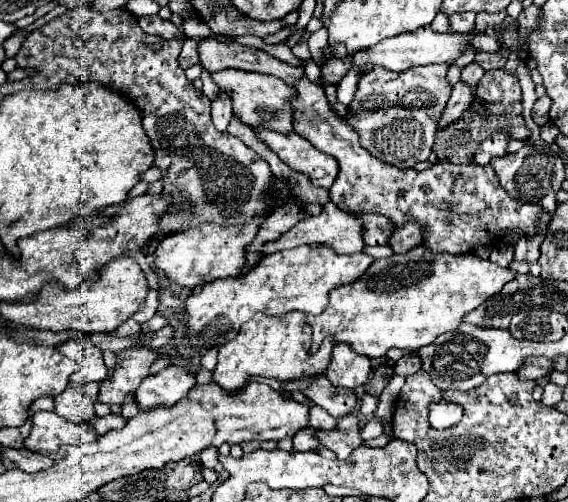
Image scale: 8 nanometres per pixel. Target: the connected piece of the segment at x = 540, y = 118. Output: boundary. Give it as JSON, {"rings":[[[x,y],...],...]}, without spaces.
{"rings":[[[544,95],[537,99],[532,108],[532,119],[533,121],[541,127],[550,121],[549,110],[552,105],[552,99],[548,95]]]}

